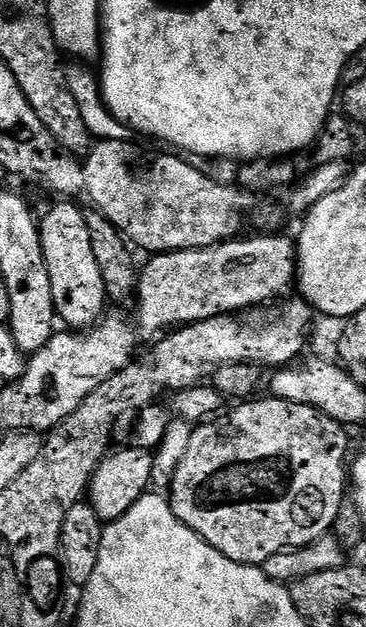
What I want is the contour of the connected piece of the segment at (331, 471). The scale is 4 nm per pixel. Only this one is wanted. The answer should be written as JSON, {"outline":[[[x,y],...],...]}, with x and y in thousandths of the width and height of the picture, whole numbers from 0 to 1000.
{"outline":[[[746,632],[724,633],[708,641],[694,641],[697,638],[664,640],[658,644],[642,646],[650,649],[631,660],[609,659],[593,670],[566,670],[533,678],[525,684],[525,702],[514,708],[514,721],[503,721],[503,734],[492,734],[492,746],[481,750],[459,775],[464,780],[459,799],[481,825],[505,839],[533,845],[571,871],[590,874],[612,887],[623,887],[623,893],[645,893],[669,903],[713,903],[719,896],[732,893],[732,887],[754,887],[754,880],[792,877],[801,871],[852,868],[852,861],[904,850],[910,836],[923,828],[929,810],[951,794],[945,716],[954,715],[956,705],[945,700],[948,681],[932,679],[926,673],[885,663],[885,657],[850,648],[798,644],[787,638],[765,638]]]}

